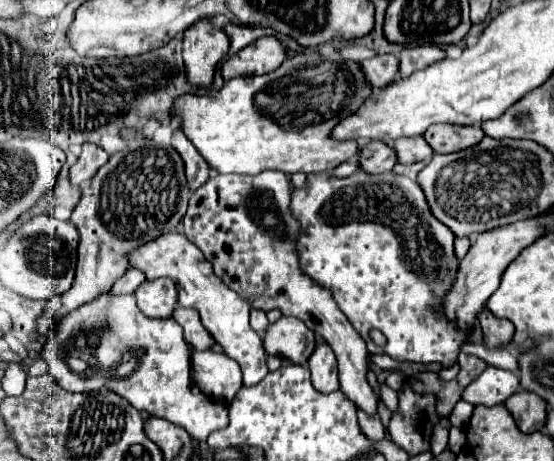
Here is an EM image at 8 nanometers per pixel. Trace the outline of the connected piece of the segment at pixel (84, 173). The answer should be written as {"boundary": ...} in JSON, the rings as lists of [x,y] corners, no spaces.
{"boundary":[[[85,142],[79,160],[77,160],[77,162],[71,166],[71,170],[69,170],[71,184],[79,186],[81,182],[91,180],[91,178],[97,174],[97,170],[99,170],[107,160],[109,160],[109,156],[107,156],[107,152],[105,152],[101,146],[91,144],[91,142]]]}

